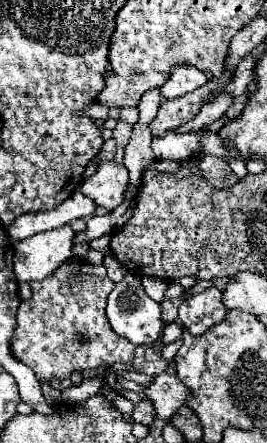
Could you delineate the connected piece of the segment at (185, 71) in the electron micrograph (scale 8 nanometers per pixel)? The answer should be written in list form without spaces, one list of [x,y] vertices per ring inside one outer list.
[[[177,66],[167,84],[161,88],[161,96],[163,98],[179,98],[179,96],[185,96],[189,92],[193,92],[195,88],[201,88],[203,84],[207,82],[207,76],[203,72],[199,72],[197,68],[191,68],[191,66]]]

